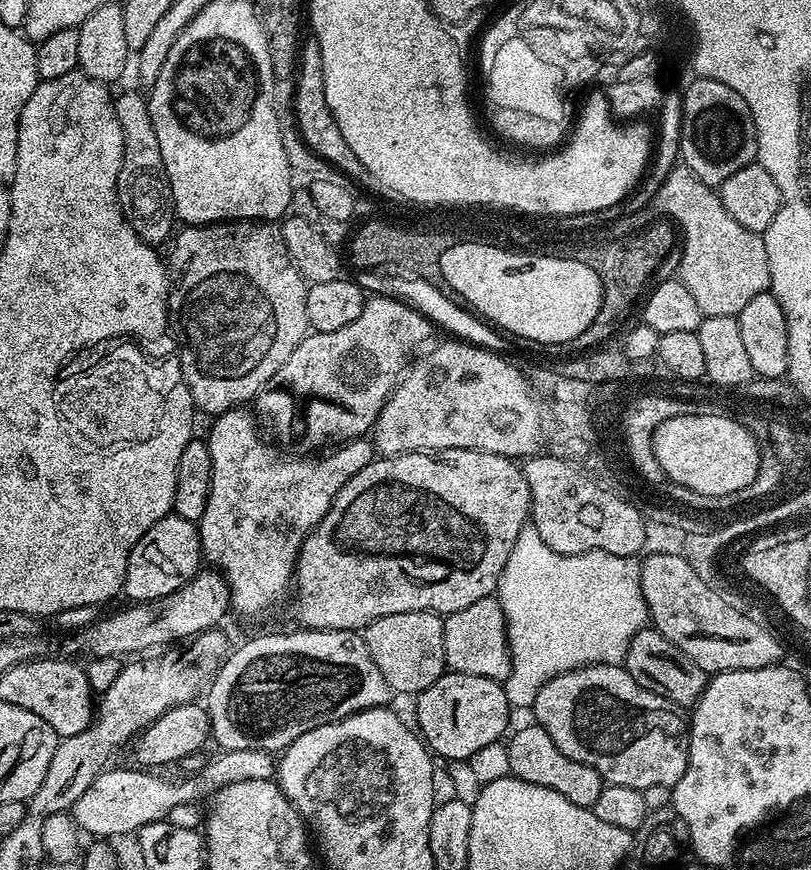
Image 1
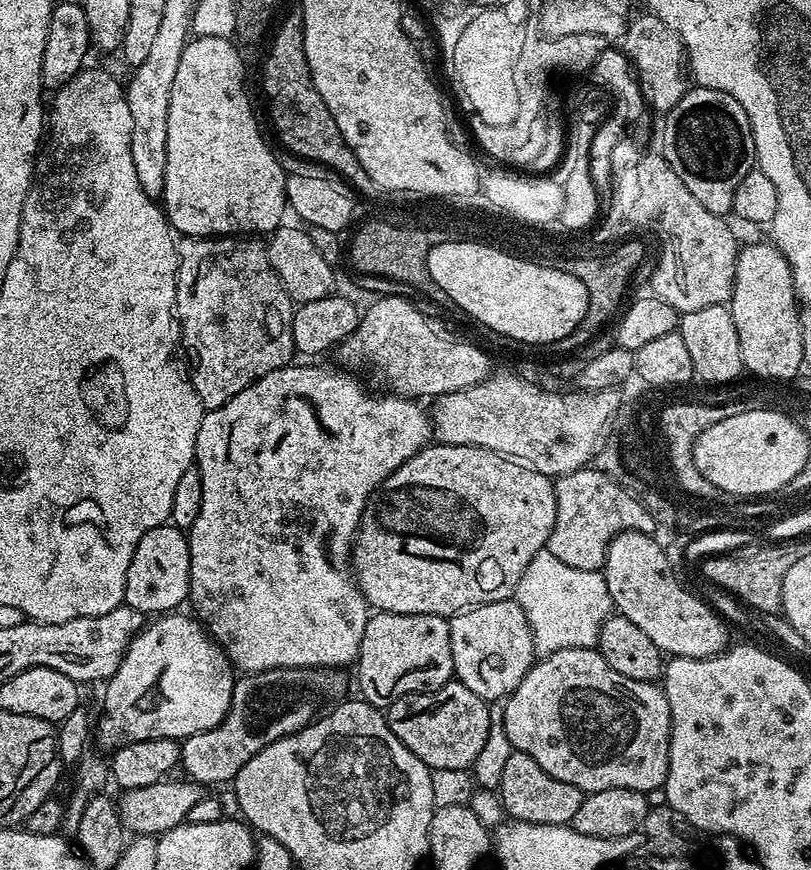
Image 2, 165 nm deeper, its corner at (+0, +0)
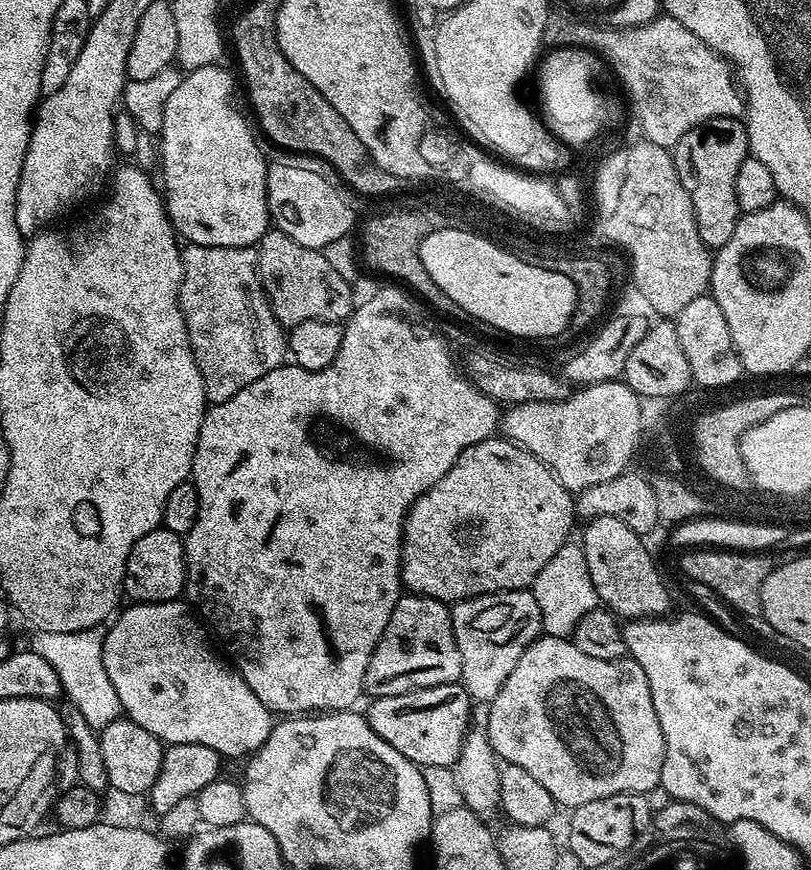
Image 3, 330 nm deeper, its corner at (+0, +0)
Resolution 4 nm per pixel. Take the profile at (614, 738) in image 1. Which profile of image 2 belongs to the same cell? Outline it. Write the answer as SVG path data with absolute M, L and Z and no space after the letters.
M563 648L541 655L502 707L504 736L512 743L511 747L530 754L558 782L570 782L570 786L578 786L586 794L615 788L645 793L664 786L672 737L670 706L664 689L646 680L618 674L595 648Z

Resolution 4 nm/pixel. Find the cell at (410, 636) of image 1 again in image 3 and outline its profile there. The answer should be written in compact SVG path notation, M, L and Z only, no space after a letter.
M415 594L401 595L394 606L394 614L390 614L390 622L386 622L386 630L382 630L382 638L370 658L370 666L366 666L364 692L369 697L397 696L413 692L419 688L437 688L443 684L455 684L462 674L462 658L458 650L458 642L452 629L452 613L449 605L442 600Z

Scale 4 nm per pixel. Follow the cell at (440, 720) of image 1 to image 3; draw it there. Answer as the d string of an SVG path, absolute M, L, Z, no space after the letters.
M459 683L443 684L437 688L419 688L406 694L397 696L377 696L371 701L372 705L366 709L366 715L374 734L382 738L382 742L390 742L398 754L402 754L407 760L412 760L421 769L430 766L442 766L452 768L456 759L460 757L462 742L470 731L468 719L472 716L474 701L466 689Z

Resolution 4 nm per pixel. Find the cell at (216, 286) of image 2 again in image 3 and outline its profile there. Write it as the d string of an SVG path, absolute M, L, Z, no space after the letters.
M188 244L182 252L182 282L180 283L180 309L186 322L186 330L190 338L190 346L194 358L198 362L198 370L204 379L204 398L209 405L226 402L226 398L234 398L242 386L250 386L250 382L258 382L270 370L280 367L285 363L288 356L288 341L286 339L286 329L274 318L272 307L268 301L268 296L264 292L264 287L260 284L260 276L256 273L256 248L223 248L222 246L202 246L201 244Z

